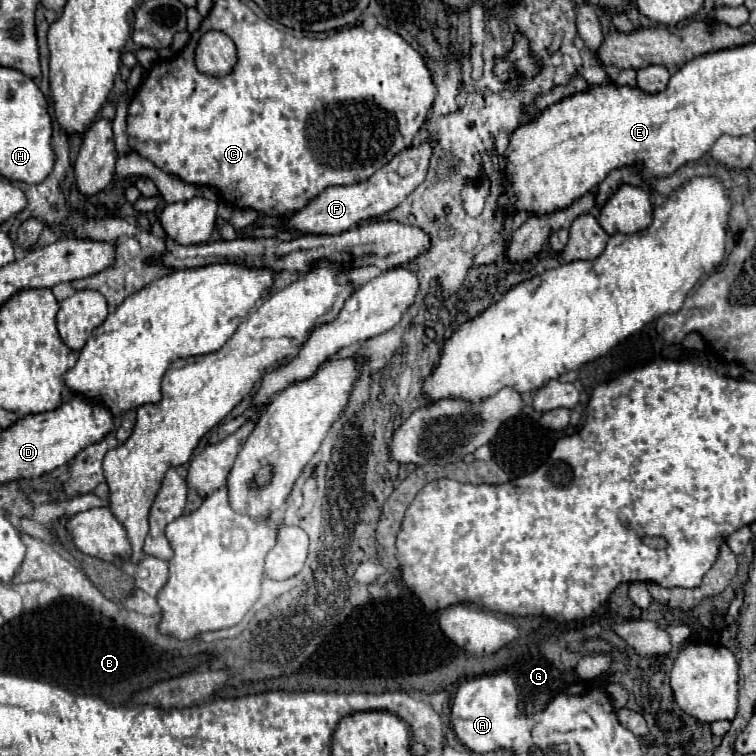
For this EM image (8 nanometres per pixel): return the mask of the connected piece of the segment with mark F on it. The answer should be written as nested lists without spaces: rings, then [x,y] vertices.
[[[426,140],[412,148],[402,150],[386,166],[382,166],[374,176],[370,176],[364,182],[326,188],[306,208],[292,214],[288,218],[288,224],[306,234],[336,234],[336,232],[344,232],[344,230],[352,228],[354,224],[358,224],[366,218],[374,218],[374,216],[382,216],[382,214],[390,212],[400,202],[404,202],[406,196],[416,190],[416,186],[420,186],[424,182],[428,164],[430,164],[430,156],[432,156],[436,144],[438,144],[436,140]]]

